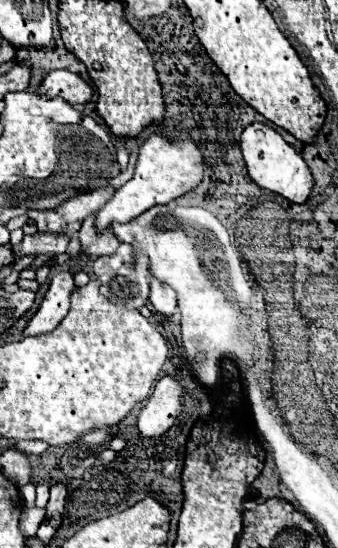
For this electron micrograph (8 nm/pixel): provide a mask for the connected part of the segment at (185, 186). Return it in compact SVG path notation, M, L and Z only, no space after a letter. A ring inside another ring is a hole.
M180 133L176 141L170 141L162 135L150 135L138 151L132 179L124 183L120 189L116 189L112 199L96 213L94 227L98 233L102 233L114 221L128 223L130 219L136 219L154 205L168 205L170 201L194 189L200 181L202 181L202 153L188 135Z

